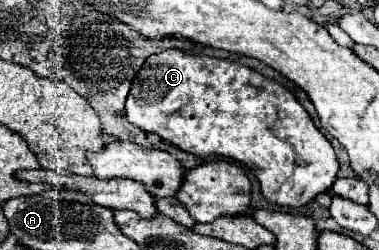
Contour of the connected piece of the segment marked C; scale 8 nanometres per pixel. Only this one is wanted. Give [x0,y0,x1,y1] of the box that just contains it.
[126,50,336,206]

